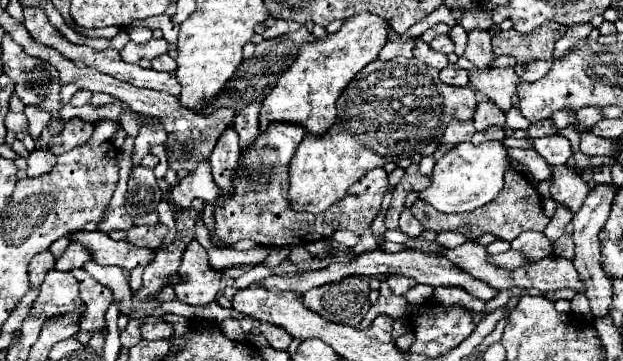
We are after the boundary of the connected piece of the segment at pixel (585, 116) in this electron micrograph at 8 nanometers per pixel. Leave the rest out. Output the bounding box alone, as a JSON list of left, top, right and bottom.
[570,107,600,131]

